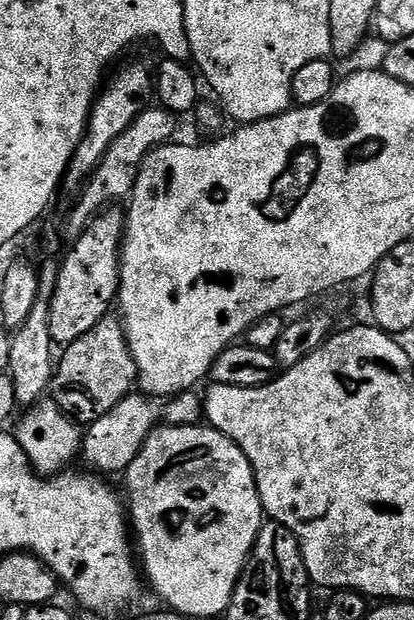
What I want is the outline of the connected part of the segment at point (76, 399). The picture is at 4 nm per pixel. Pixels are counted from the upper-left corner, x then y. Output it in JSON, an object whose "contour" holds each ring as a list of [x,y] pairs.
{"contour":[[[121,318],[101,319],[84,337],[65,344],[63,351],[66,352],[63,355],[61,352],[52,380],[52,400],[63,414],[79,424],[96,422],[135,390],[138,366],[130,352]]]}

